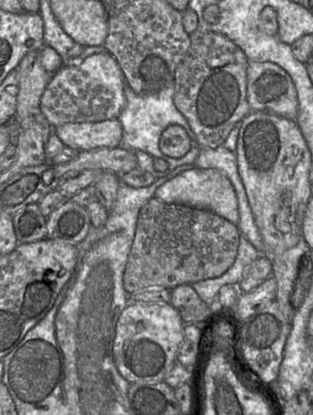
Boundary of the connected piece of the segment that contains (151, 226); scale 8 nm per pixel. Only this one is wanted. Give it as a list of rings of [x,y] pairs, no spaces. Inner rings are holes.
[[[153,197],[138,215],[124,270],[124,289],[128,294],[151,286],[171,290],[178,285],[219,277],[233,265],[239,241],[238,226],[216,213],[184,204],[165,203]]]

